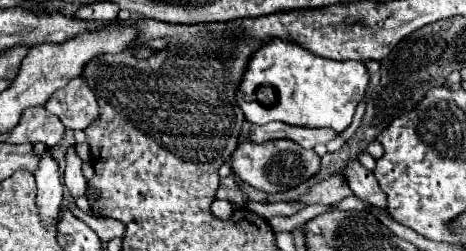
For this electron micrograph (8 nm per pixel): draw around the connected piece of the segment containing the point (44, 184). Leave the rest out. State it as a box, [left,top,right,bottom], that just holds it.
[34,149,62,225]

